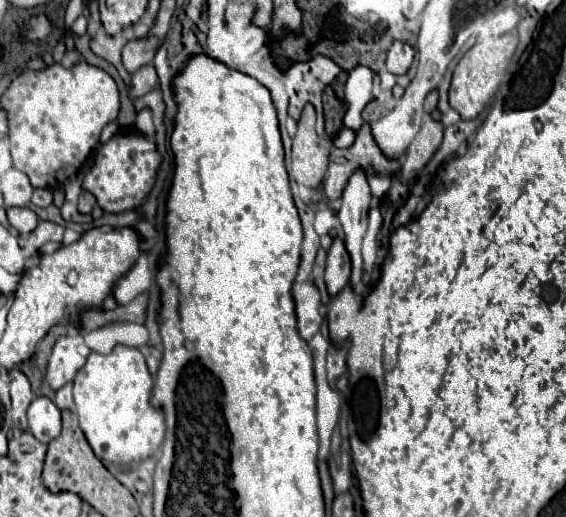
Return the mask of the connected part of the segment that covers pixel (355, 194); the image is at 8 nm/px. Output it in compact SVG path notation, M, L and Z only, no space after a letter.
M356 171L342 195L340 209L338 209L338 219L342 223L342 233L344 233L344 245L352 261L352 277L350 277L350 287L354 289L364 273L364 263L362 263L362 253L360 245L366 235L368 227L368 209L370 209L370 187L366 181L364 171Z

